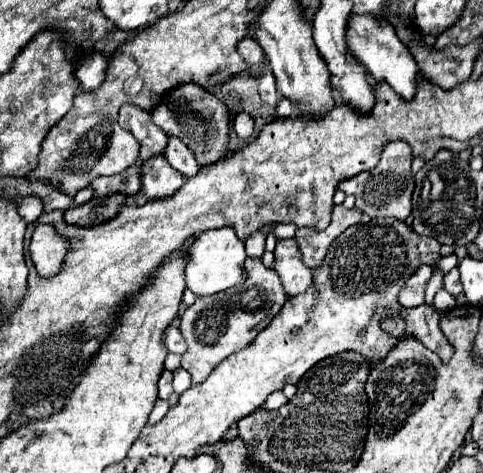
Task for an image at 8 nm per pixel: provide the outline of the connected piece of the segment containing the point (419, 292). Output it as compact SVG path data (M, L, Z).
M420 265L416 273L406 281L406 285L400 291L400 305L404 307L418 307L424 303L426 285L432 277L432 265Z

